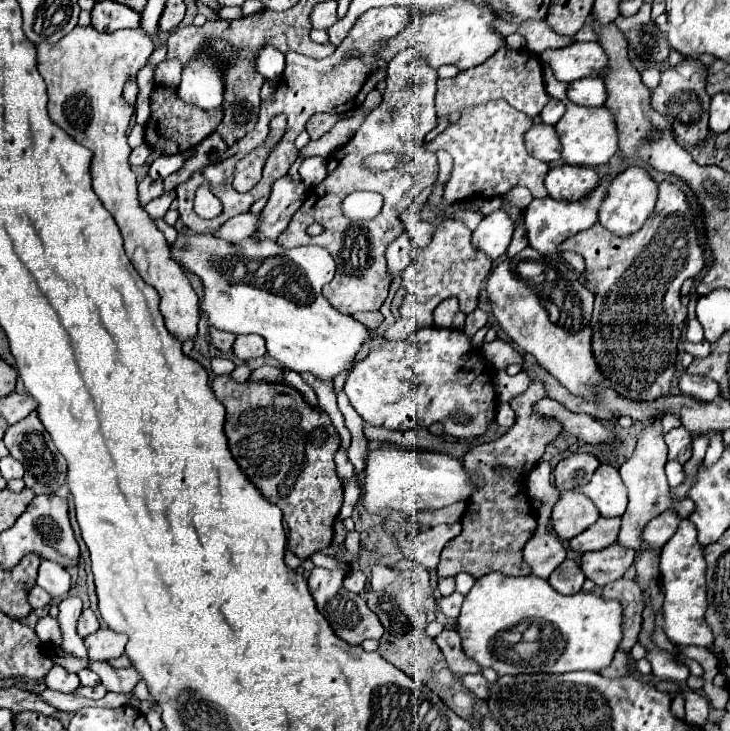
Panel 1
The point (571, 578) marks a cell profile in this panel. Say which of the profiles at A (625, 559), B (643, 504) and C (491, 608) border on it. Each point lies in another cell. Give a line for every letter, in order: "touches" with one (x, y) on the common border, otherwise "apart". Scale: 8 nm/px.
A: touches (582, 572)
B: apart
C: touches (561, 592)

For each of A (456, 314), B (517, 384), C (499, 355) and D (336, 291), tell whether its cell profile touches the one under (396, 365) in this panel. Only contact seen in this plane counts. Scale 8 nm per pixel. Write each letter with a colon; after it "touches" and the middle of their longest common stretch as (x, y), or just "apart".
A: touches (448, 328)
B: touches (495, 386)
C: touches (486, 359)
D: apart

